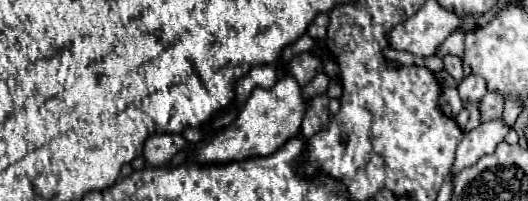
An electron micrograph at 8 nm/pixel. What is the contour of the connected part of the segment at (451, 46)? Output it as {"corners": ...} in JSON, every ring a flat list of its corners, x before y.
{"corners":[[472,24,470,28,460,28,460,30,452,32,452,34,446,38,446,42,438,48,435,55,443,57,446,56,446,54,452,54,452,56,462,58,462,56,464,56,464,36,466,36,468,32,472,32,472,30,476,30,476,28,478,28,478,26]]}

